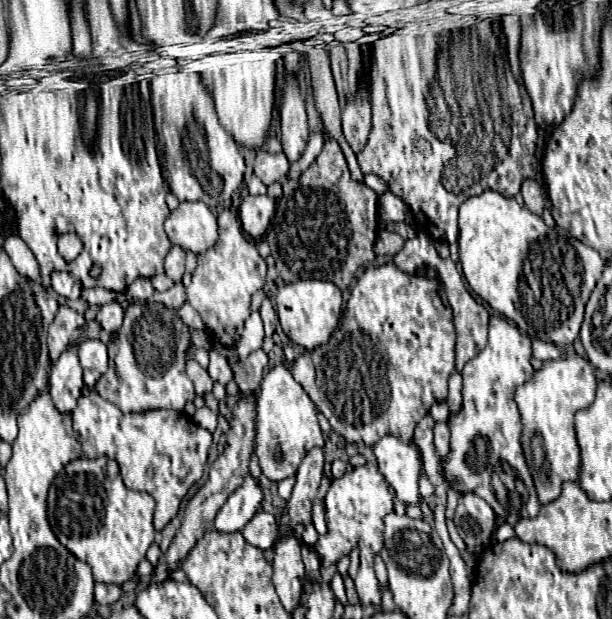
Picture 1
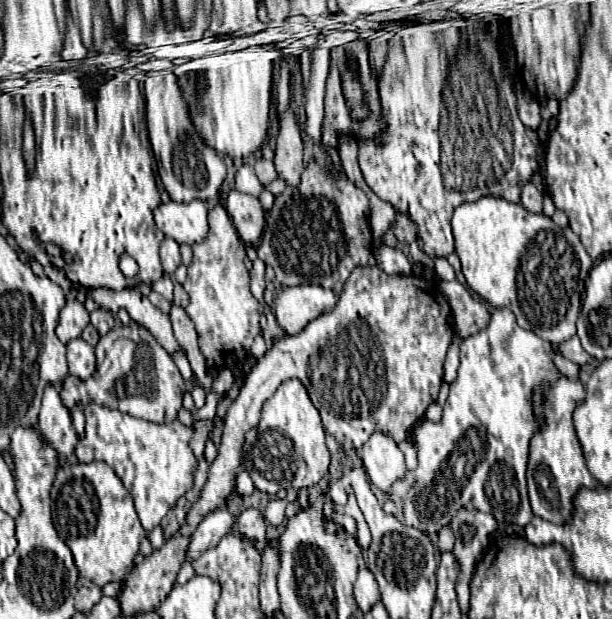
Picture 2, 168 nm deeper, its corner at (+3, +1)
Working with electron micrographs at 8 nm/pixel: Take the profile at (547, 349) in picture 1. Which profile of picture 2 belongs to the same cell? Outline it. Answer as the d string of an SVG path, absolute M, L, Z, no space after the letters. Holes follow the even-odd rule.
M577 335L571 337L567 342L561 342L557 348L559 348L559 352L561 352L565 358L577 362L579 366L585 366L585 364L593 362L593 356L583 350L583 346L581 346Z

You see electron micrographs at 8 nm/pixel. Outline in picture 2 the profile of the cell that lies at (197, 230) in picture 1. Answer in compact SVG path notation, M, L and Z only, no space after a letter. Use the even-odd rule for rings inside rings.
M193 200L189 204L159 204L157 210L153 210L153 216L157 228L177 244L203 242L209 230L207 208L201 200Z

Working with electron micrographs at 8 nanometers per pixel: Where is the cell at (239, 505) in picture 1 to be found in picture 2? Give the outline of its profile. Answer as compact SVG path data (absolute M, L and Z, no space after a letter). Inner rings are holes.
M215 510L211 514L207 514L199 522L199 526L195 528L195 532L189 538L189 546L187 546L187 552L185 552L185 560L187 562L193 562L205 550L217 546L219 540L225 534L229 534L231 524L233 524L233 516L229 514L229 510Z

